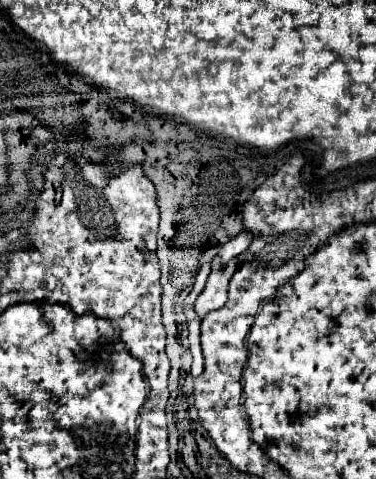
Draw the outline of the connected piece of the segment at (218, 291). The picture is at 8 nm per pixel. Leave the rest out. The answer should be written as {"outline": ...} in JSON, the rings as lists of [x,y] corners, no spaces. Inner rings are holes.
{"outline":[[[219,256],[213,260],[213,270],[209,274],[209,280],[205,284],[205,290],[199,294],[195,302],[195,312],[199,318],[205,318],[211,310],[219,310],[227,302],[227,288],[233,272],[237,270],[237,258],[231,260],[225,268],[219,266]]]}

